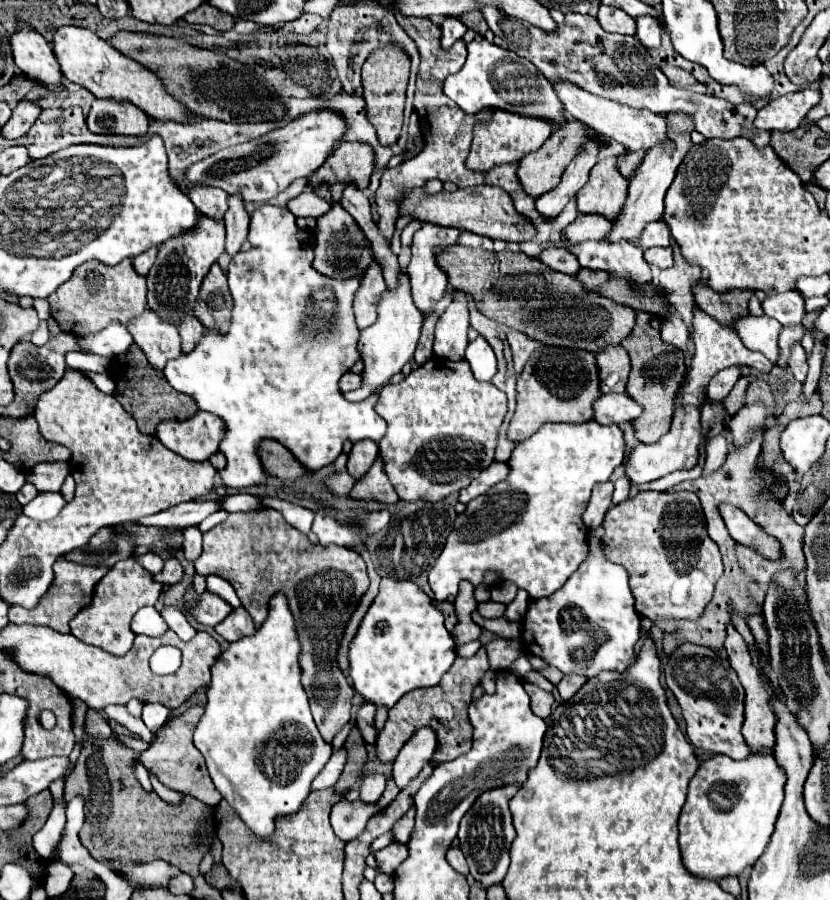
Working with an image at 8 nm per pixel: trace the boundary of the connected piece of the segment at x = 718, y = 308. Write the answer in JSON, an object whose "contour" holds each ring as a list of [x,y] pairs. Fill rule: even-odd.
{"contour":[[[699,279],[693,285],[693,293],[699,309],[709,313],[719,323],[731,327],[731,321],[737,315],[747,313],[747,301],[753,295],[753,289],[731,289],[731,293],[715,293],[703,285],[703,279]]]}

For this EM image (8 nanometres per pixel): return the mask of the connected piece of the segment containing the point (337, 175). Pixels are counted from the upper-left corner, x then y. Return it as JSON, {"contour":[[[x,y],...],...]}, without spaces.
{"contour":[[[343,143],[315,171],[315,175],[309,179],[309,185],[319,187],[327,183],[331,199],[339,203],[339,197],[343,195],[347,183],[355,183],[359,185],[359,189],[367,189],[371,173],[373,173],[373,149],[365,143]]]}

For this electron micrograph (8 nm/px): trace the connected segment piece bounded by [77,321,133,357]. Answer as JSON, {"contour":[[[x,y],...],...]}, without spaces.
{"contour":[[[113,321],[109,327],[105,327],[103,331],[95,333],[95,335],[87,335],[87,337],[77,337],[79,345],[89,349],[91,353],[103,355],[103,357],[115,357],[121,355],[129,349],[129,345],[133,343],[129,331],[119,323]]]}

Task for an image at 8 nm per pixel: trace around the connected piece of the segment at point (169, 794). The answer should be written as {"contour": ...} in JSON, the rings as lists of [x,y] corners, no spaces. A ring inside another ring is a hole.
{"contour":[[[151,777],[151,783],[153,783],[153,791],[155,791],[155,793],[165,801],[165,803],[177,805],[177,803],[181,803],[183,797],[185,797],[185,793],[181,793],[181,791],[173,791],[173,789],[161,785],[155,777]]]}

